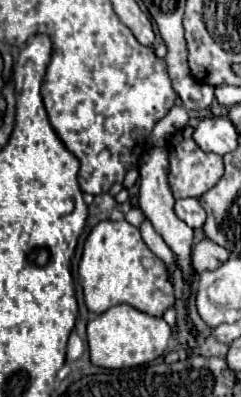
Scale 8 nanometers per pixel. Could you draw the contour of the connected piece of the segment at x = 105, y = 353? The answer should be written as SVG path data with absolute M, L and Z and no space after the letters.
M118 304L118 306L112 306L110 310L102 312L96 320L88 322L90 360L94 366L110 368L110 370L140 366L140 364L156 360L158 356L162 356L166 352L170 334L172 334L172 330L164 322L164 318L154 318L128 304Z

